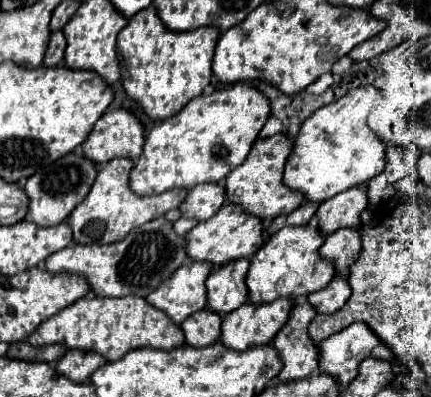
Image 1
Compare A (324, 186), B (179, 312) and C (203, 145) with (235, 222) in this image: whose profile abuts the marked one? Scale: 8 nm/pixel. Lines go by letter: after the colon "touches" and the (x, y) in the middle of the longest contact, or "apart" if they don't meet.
A: apart
B: touches (203, 261)
C: apart

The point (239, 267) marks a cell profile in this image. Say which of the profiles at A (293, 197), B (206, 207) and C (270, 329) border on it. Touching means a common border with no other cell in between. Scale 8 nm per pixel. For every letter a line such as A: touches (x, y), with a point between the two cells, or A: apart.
A: apart
B: apart
C: touches (235, 310)

